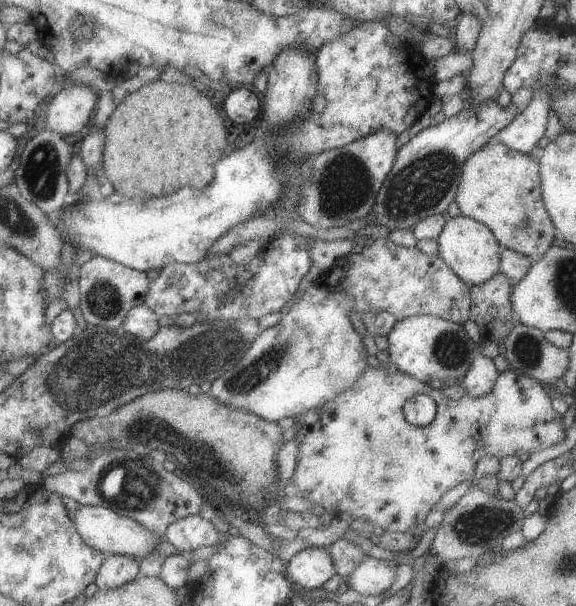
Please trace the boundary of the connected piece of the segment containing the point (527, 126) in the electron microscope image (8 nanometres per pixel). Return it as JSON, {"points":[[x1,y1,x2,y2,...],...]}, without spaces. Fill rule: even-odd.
{"points":[[542,88,535,90,528,106,518,114,506,127,503,127,492,139,490,145,498,141,506,147,528,154,546,133,549,119,550,95]]}

